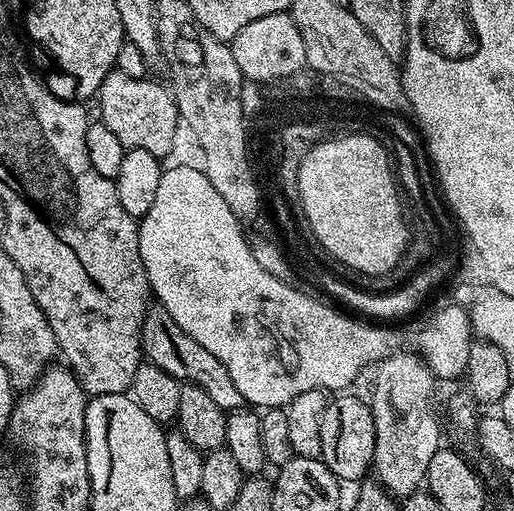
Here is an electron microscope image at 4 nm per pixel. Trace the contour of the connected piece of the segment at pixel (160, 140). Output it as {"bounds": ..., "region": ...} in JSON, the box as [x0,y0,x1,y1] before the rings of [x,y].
{"bounds":[97,71,181,158],"region":[[[111,71],[105,82],[101,82],[97,93],[98,119],[109,126],[109,130],[113,130],[117,138],[121,138],[124,148],[149,150],[149,154],[166,158],[175,144],[175,131],[181,128],[181,121],[175,105],[174,91],[166,83],[158,84],[151,79],[129,78],[129,74]]]}

